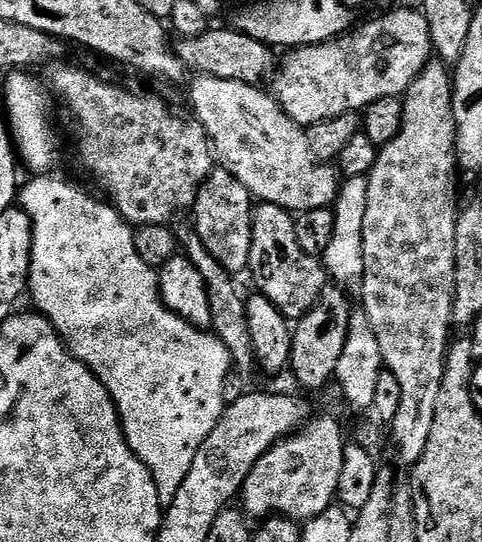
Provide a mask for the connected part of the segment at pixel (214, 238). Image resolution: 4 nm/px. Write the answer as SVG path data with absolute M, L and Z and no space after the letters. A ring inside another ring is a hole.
M223 168L213 169L196 197L194 229L202 244L206 244L206 252L210 252L210 256L214 256L214 260L218 260L218 264L222 264L222 268L226 268L233 276L243 275L248 268L253 209L254 199L246 184Z

